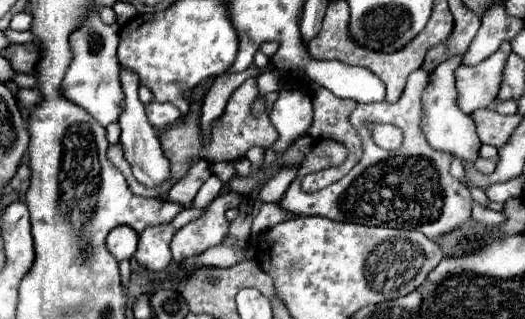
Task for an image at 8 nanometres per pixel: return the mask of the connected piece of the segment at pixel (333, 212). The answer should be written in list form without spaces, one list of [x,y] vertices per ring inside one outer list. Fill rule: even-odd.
[[[419,68],[415,70],[401,98],[395,104],[377,102],[377,104],[357,104],[351,112],[349,122],[357,130],[363,142],[363,158],[353,166],[349,174],[345,174],[339,182],[319,190],[319,192],[303,192],[301,180],[311,172],[311,158],[297,170],[297,178],[293,180],[287,196],[279,202],[285,210],[291,210],[299,216],[327,216],[339,222],[355,222],[355,224],[371,224],[371,226],[387,226],[387,228],[405,228],[405,230],[421,230],[427,238],[435,240],[445,236],[471,220],[471,192],[465,184],[455,180],[449,174],[451,154],[439,152],[429,146],[425,134],[421,132],[423,120],[423,104],[421,94],[429,82],[429,72]],[[365,120],[369,122],[393,122],[403,130],[403,144],[397,152],[383,150],[373,144]]]

